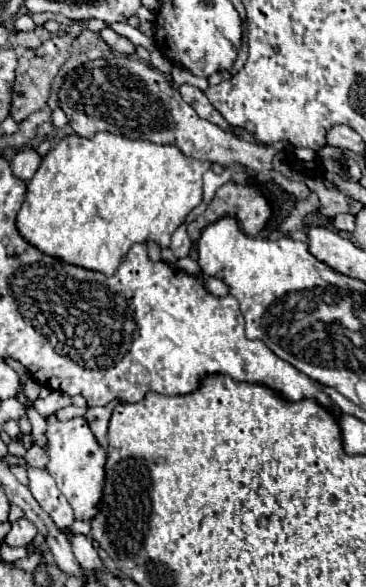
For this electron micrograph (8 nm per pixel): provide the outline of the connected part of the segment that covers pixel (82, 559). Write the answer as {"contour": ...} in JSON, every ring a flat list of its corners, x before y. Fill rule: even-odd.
{"contour":[[68,531,68,539,72,543,74,549,74,557,78,559,78,563,84,569,90,571,98,571,102,567,102,561,98,557,98,549,92,545,92,539,88,535,80,535,80,533,70,533]]}

